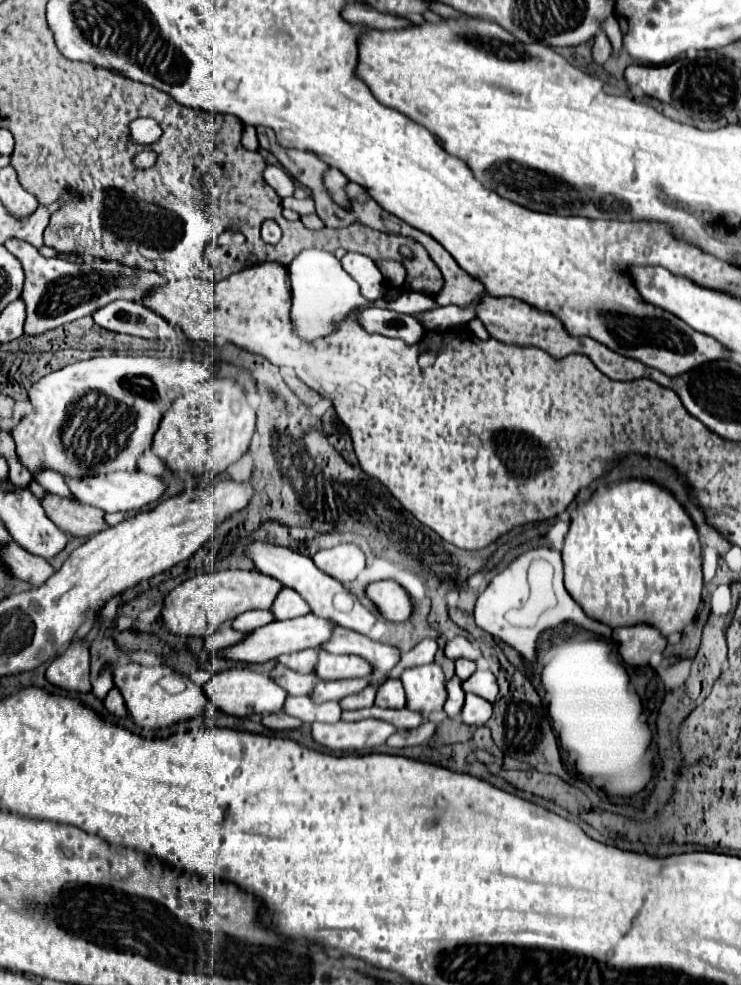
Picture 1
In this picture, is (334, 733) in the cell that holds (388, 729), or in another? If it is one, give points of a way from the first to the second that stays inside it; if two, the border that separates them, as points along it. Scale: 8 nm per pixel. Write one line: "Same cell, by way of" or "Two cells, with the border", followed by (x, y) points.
Same cell, by way of (360, 731)

